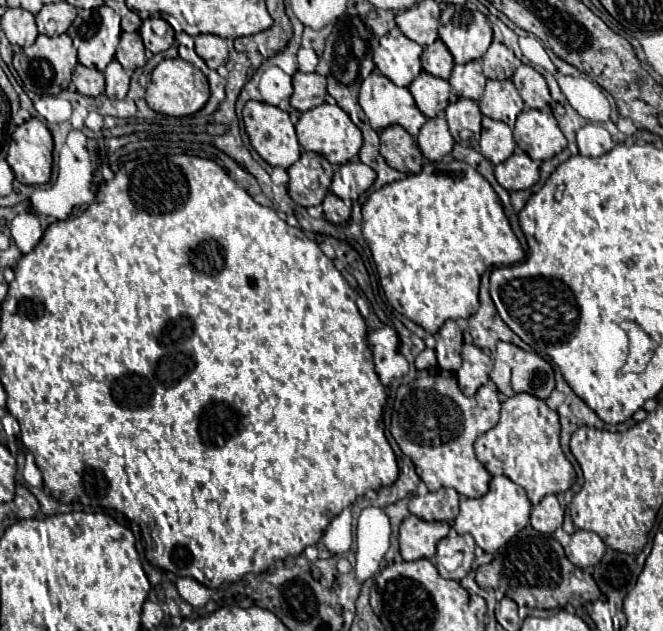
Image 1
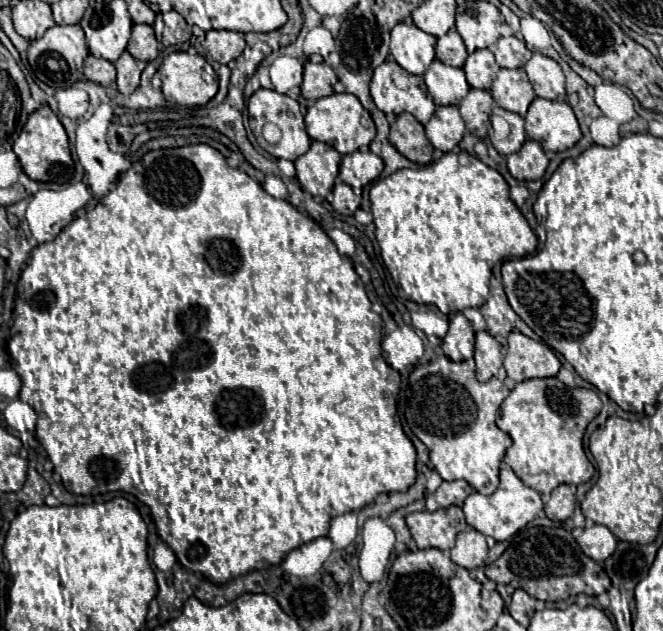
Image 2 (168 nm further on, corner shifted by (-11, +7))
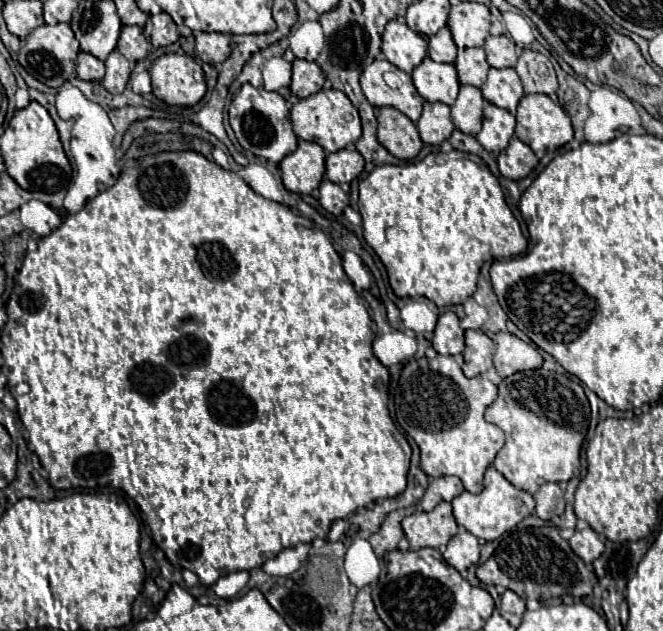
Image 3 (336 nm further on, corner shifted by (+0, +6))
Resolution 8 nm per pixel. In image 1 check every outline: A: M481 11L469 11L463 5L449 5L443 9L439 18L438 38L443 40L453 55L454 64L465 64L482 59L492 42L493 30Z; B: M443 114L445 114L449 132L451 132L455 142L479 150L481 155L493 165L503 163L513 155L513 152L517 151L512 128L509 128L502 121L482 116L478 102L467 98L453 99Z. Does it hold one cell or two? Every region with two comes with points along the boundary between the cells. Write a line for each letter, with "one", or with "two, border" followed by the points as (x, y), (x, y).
A: one
B: two, border (482, 116), (479, 133), (479, 149)

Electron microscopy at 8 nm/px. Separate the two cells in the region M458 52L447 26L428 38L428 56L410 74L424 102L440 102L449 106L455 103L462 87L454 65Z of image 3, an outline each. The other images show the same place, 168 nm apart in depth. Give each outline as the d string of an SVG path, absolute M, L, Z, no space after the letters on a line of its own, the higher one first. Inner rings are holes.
M447 26L442 27L431 38L428 38L428 56L437 63L454 63L458 52L458 47Z
M429 56L410 75L424 102L453 105L462 87L454 63L437 63Z

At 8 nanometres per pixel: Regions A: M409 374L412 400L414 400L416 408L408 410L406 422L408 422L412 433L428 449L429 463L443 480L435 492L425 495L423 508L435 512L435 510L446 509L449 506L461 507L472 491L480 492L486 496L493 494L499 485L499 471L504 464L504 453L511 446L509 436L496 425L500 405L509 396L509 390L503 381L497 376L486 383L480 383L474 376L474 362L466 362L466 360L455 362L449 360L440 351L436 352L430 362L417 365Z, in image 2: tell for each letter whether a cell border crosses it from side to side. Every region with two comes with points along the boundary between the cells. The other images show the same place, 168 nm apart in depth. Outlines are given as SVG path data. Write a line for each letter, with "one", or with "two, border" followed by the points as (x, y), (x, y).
A: two, border (443, 481), (460, 478), (473, 490)

